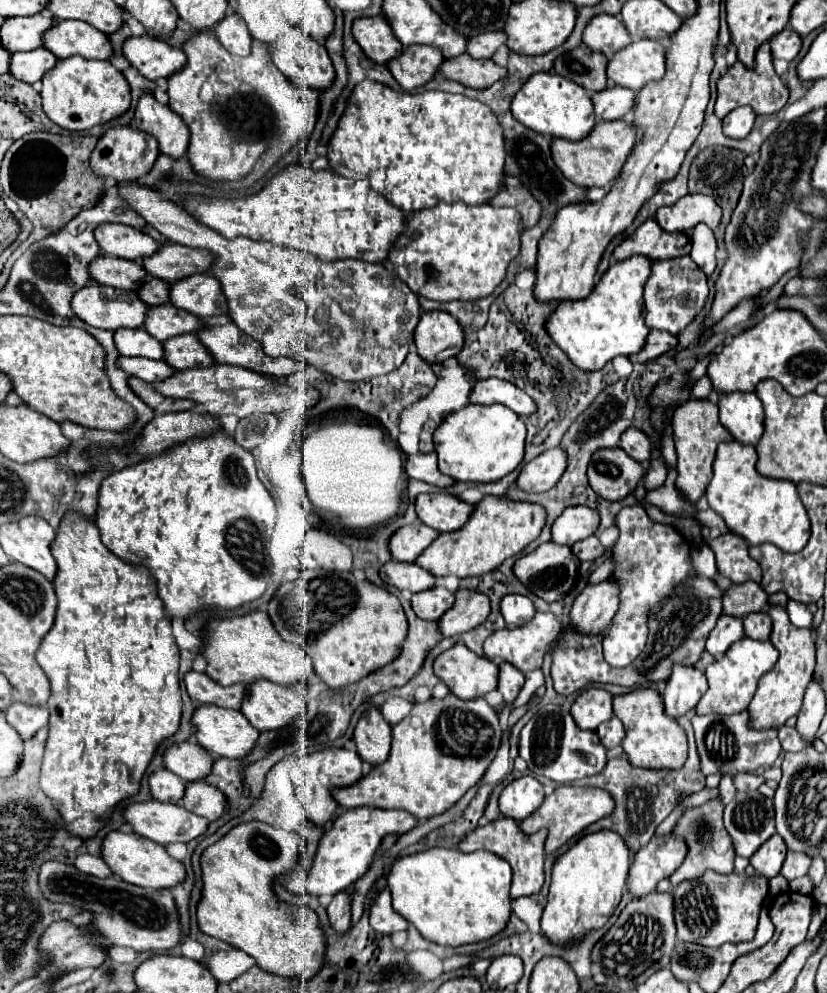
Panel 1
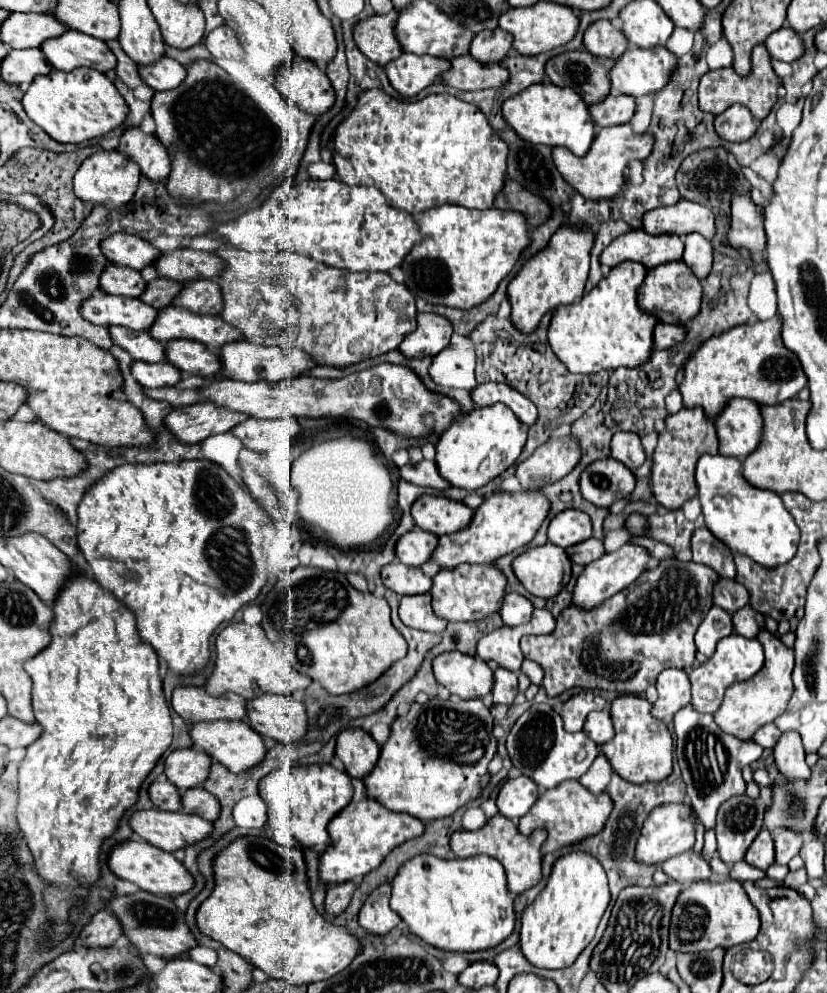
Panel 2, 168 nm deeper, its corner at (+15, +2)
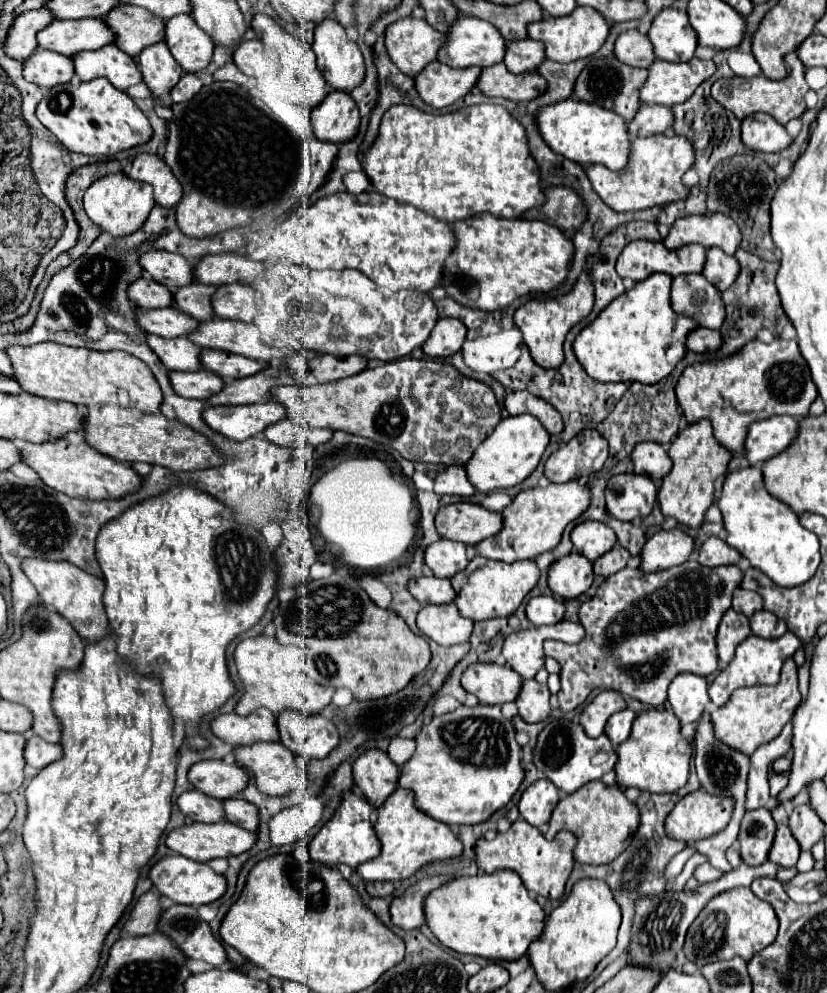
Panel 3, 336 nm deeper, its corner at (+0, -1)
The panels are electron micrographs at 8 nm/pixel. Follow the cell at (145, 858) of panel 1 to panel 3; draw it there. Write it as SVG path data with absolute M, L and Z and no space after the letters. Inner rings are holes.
M182 855L164 857L160 863L156 863L152 867L150 879L162 895L166 895L168 899L172 899L174 903L180 903L180 905L194 905L194 907L208 905L226 893L224 875L214 873L206 863L198 863L198 861L192 861L192 859L182 857Z

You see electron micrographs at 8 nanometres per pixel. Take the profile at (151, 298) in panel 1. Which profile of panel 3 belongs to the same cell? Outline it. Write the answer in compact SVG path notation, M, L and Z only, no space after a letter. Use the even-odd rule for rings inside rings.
M200 283L180 287L174 293L174 305L198 321L214 319L214 309L212 309L214 291L216 291L216 287L200 285Z

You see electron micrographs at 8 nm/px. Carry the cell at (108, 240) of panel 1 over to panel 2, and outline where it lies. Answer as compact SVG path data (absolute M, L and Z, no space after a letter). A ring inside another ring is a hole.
M119 232L111 238L105 238L101 242L101 250L109 262L129 266L135 270L151 266L161 254L147 240L141 240L139 236L131 236L127 232Z

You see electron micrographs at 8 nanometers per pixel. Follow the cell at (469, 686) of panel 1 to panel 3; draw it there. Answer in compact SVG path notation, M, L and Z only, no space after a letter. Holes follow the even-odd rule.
M474 663L462 675L462 687L468 693L474 693L480 703L502 705L516 701L522 687L522 677L506 665Z

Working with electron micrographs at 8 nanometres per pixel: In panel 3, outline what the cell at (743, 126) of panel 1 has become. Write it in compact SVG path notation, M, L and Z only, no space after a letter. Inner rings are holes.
M758 113L742 121L742 141L752 151L778 153L786 149L794 137L790 137L786 127L776 123L770 115Z

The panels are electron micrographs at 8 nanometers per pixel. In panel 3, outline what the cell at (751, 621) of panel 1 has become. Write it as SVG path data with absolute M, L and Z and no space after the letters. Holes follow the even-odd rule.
M760 609L750 617L750 627L752 627L754 635L764 637L764 639L782 637L788 631L786 623L782 619L778 619L774 613L766 611L766 609Z

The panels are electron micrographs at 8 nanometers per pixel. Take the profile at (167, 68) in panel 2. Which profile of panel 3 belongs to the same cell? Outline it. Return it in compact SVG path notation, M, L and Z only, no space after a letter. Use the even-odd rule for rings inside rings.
M186 73L178 85L172 89L172 101L174 103L186 103L188 99L192 99L198 91L202 89L202 81L198 75L192 75L192 73Z

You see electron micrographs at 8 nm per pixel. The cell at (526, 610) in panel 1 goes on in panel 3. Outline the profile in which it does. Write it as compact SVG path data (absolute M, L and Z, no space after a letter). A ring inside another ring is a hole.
M552 595L532 597L526 607L526 615L532 625L556 625L558 621L564 619L564 613L566 613L564 601Z

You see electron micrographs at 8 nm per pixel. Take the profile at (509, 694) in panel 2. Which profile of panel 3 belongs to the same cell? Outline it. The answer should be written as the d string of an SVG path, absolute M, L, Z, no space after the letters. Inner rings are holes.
M530 679L530 681L524 681L522 685L522 691L516 699L516 705L520 709L520 717L526 721L526 723L540 723L540 721L546 721L552 713L552 707L550 707L550 691L546 685L540 685L538 681Z

